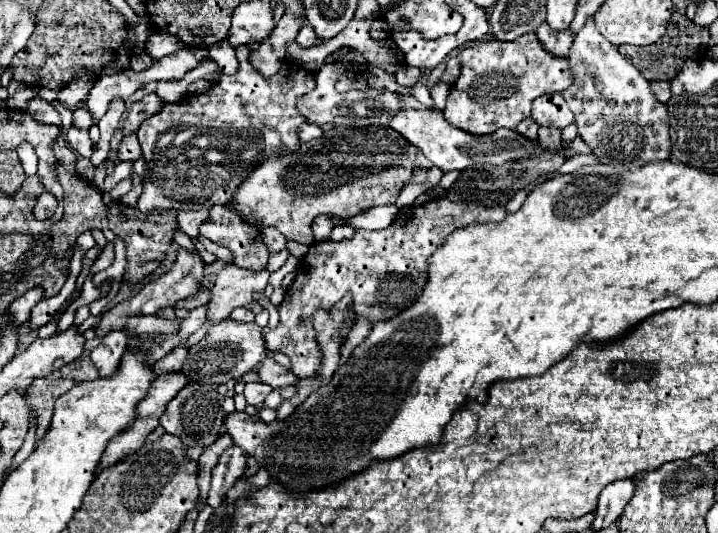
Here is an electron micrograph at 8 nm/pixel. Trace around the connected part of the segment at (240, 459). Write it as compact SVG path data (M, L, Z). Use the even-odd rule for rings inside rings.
M238 445L228 447L220 455L220 461L212 471L212 487L210 487L208 499L206 499L206 503L212 509L216 509L222 503L224 495L228 493L228 489L236 483L238 477L242 477L244 467L246 467L246 455Z

